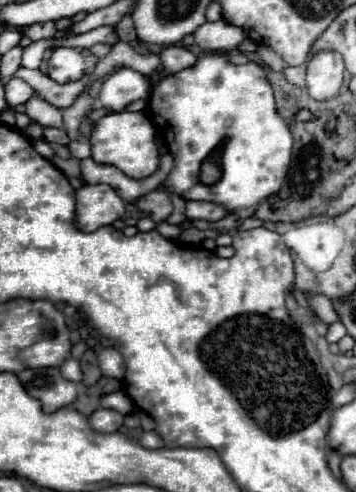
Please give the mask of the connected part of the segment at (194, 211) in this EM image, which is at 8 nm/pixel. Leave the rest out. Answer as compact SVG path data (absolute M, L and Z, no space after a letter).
M186 202L186 218L188 220L220 220L224 218L228 212L212 202Z

